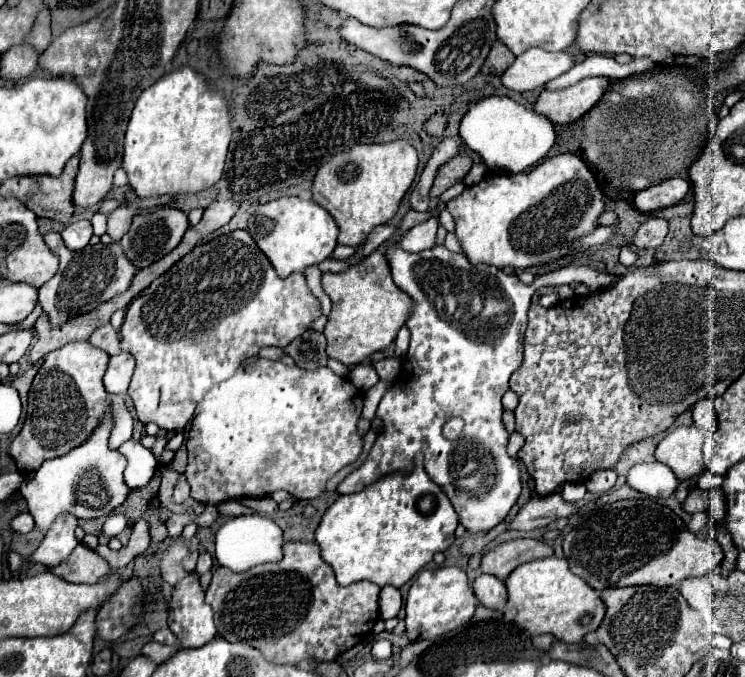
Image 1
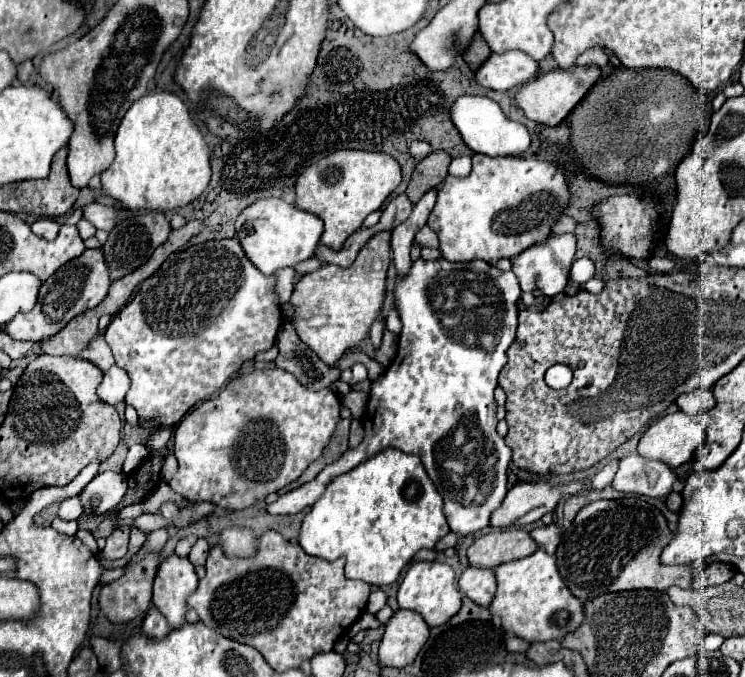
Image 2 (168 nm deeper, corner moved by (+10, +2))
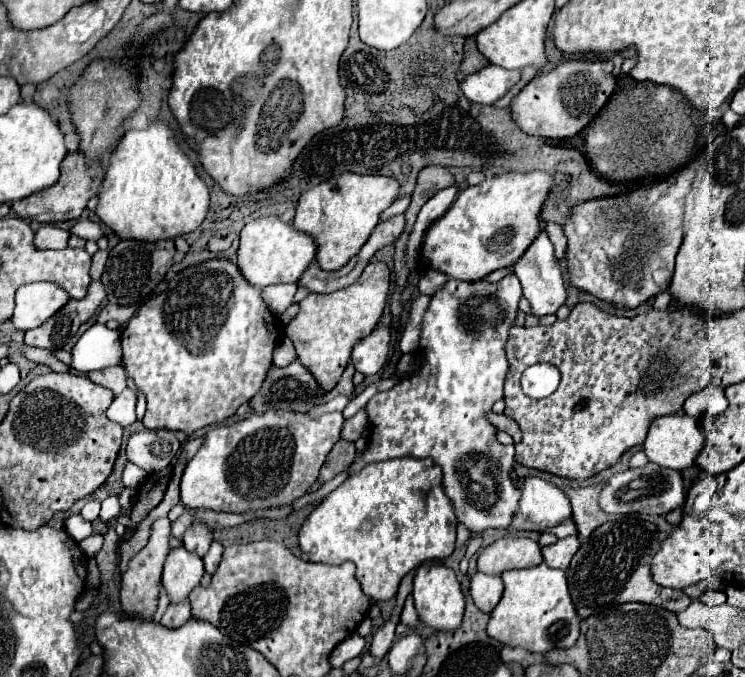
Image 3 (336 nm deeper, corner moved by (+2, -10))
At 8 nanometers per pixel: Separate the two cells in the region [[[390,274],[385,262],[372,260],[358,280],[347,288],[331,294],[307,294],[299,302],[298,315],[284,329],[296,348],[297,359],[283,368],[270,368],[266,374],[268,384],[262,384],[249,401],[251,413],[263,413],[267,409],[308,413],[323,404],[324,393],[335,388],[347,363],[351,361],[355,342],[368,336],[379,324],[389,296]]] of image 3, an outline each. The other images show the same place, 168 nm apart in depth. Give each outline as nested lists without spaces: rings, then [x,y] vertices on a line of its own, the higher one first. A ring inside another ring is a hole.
[[[372,260],[365,266],[362,275],[358,280],[355,280],[354,284],[331,294],[310,293],[299,302],[298,315],[285,327],[284,333],[296,348],[298,362],[310,371],[323,393],[330,392],[339,383],[347,363],[351,361],[352,347],[354,347],[355,342],[368,336],[372,329],[379,324],[389,296],[390,274],[391,272],[385,262]]]
[[[298,359],[283,368],[272,366],[266,374],[266,382],[268,384],[262,384],[258,393],[255,393],[249,401],[251,413],[263,413],[267,412],[267,409],[308,413],[309,410],[324,403],[323,390],[318,386],[317,380],[314,380],[310,371],[298,362]]]

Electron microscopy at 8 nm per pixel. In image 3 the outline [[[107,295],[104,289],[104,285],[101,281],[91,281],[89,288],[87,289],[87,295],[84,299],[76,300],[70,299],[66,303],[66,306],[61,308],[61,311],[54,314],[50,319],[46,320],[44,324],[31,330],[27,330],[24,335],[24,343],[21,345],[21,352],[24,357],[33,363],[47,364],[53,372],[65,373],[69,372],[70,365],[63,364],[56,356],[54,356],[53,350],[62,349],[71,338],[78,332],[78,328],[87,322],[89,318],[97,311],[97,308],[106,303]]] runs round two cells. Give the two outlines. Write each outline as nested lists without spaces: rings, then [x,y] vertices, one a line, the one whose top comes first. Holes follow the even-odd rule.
[[[91,281],[84,299],[70,299],[61,311],[46,320],[44,324],[27,330],[23,341],[34,348],[49,351],[62,349],[78,332],[78,328],[106,301],[107,295],[102,282]]]
[[[23,343],[21,346],[21,352],[24,357],[33,363],[47,364],[47,366],[56,373],[69,372],[70,365],[60,362],[60,360],[54,356],[52,351],[30,347],[26,343]]]

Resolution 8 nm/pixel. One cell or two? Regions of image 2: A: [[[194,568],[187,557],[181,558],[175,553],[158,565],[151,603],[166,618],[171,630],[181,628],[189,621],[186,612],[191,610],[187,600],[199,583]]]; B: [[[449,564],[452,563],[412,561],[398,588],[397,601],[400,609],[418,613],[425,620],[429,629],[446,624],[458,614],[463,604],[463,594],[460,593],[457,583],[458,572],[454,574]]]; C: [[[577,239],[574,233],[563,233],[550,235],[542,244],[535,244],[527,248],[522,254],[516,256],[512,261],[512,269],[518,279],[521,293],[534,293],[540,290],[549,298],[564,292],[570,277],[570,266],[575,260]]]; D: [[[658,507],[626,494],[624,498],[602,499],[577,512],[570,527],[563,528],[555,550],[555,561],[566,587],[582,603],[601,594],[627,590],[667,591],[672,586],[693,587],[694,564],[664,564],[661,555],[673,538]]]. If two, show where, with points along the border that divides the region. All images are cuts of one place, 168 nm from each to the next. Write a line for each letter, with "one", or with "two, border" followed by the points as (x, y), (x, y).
A: one
B: one
C: one
D: one

